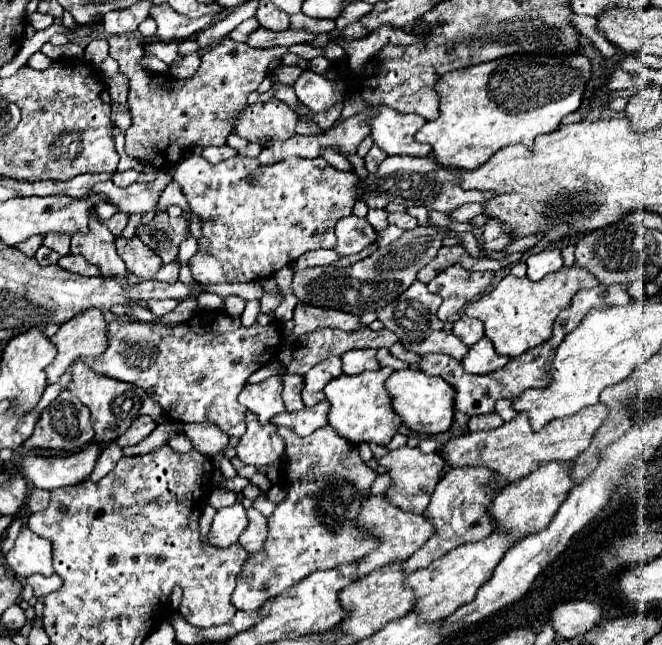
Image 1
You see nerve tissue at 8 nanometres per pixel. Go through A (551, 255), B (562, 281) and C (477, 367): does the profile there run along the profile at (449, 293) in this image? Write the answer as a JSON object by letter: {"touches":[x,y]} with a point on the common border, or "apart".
{"A":"apart","B":{"touches":[473,299]},"C":"apart"}

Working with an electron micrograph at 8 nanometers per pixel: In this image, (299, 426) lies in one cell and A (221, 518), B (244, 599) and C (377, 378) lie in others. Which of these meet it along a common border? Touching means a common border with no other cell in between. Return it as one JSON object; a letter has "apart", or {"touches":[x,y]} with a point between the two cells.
{"A":"apart","B":{"touches":[298,433]},"C":{"touches":[328,409]}}

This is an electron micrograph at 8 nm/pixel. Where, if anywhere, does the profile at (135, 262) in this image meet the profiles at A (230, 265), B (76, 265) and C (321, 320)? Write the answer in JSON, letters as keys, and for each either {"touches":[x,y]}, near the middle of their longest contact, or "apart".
{"A":"apart","B":"apart","C":"apart"}

